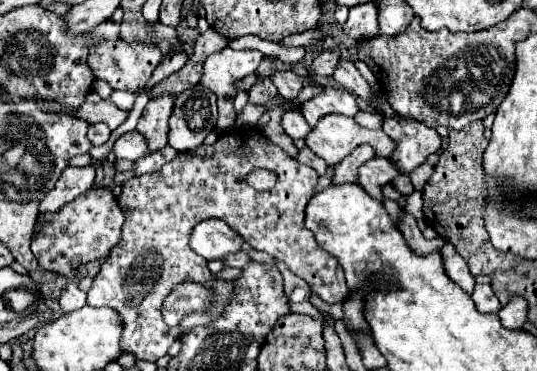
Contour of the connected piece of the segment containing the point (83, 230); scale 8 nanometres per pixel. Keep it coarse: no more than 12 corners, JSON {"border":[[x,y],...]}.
{"border":[[89,189],[31,243],[43,269],[69,279],[61,311],[85,305],[75,267],[105,259],[125,221],[109,189]]}

